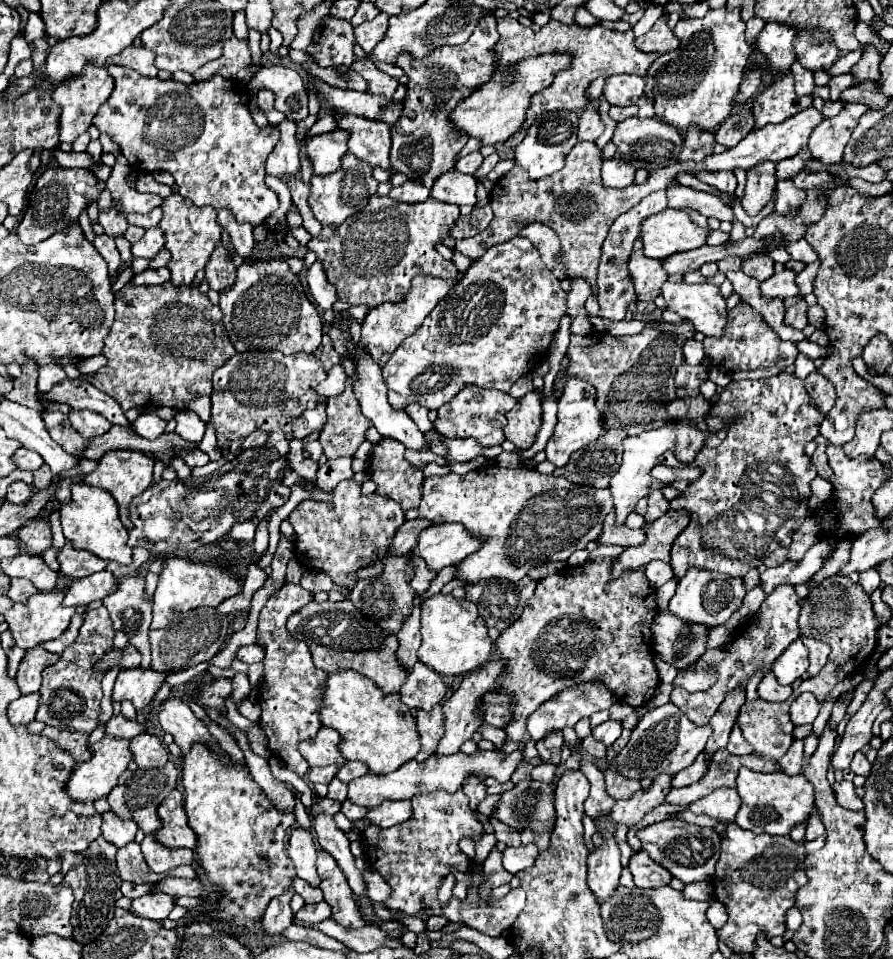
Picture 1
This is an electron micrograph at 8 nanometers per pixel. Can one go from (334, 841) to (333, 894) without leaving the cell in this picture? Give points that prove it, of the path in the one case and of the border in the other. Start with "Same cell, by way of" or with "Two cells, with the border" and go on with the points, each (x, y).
Two cells, with the border (318, 848), (326, 851), (327, 855), (332, 856), (335, 863), (338, 863), (353, 893)

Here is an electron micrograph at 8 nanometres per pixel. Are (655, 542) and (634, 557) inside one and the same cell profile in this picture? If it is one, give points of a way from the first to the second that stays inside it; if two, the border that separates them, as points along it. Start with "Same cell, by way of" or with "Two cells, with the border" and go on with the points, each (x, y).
Same cell, by way of (646, 553)

